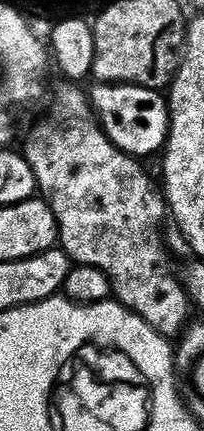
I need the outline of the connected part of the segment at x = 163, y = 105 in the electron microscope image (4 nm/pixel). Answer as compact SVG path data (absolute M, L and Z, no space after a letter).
M99 83L94 87L96 89L90 90L89 97L98 120L104 133L122 153L144 159L166 146L167 138L171 135L171 111L168 98L160 90L122 83Z

